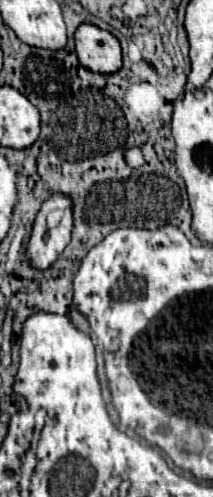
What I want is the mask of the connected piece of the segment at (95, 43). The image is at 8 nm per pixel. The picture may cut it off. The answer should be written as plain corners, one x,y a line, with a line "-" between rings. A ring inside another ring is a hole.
80,24
74,34
74,42
78,60
92,72
112,74
122,66
120,42
114,34
94,24

